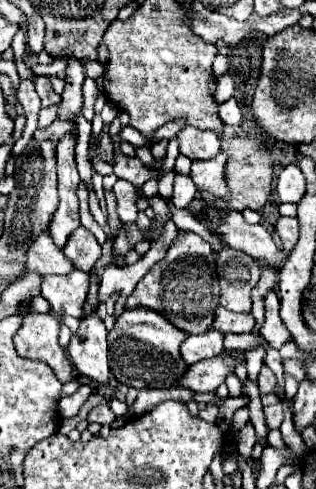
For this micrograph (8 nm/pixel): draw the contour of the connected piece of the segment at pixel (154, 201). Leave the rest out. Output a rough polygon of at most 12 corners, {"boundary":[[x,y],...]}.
{"boundary":[[149,197],[158,223],[149,241],[165,229],[169,207],[161,197]]}

